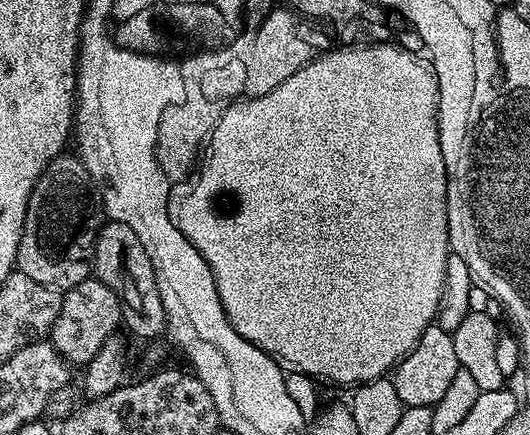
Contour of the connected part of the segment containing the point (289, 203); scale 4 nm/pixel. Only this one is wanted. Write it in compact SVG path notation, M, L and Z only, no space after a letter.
M376 46L376 50L342 50L334 52L329 49L324 55L313 57L310 64L302 68L298 76L290 76L290 80L283 81L279 86L266 96L255 102L235 105L229 114L224 115L223 121L218 123L218 128L210 133L211 151L206 156L206 165L202 167L202 173L198 175L198 185L186 196L179 196L175 203L176 211L174 216L180 230L195 246L200 246L204 254L204 260L214 276L214 284L218 288L218 296L234 332L242 336L250 344L254 344L259 350L265 350L270 357L276 359L285 371L308 374L315 380L325 378L328 382L337 382L340 386L355 387L357 384L374 381L376 378L383 378L396 366L401 359L407 357L408 353L415 347L416 342L426 332L428 326L437 321L440 300L444 290L444 273L446 262L450 253L448 245L448 173L446 164L442 160L442 144L440 143L440 118L437 116L438 91L432 82L432 74L420 66L420 62L408 58L408 54L400 54L400 50L388 50L388 46Z

